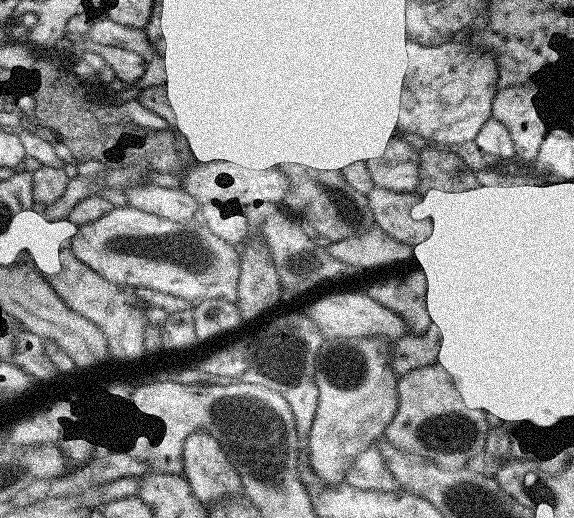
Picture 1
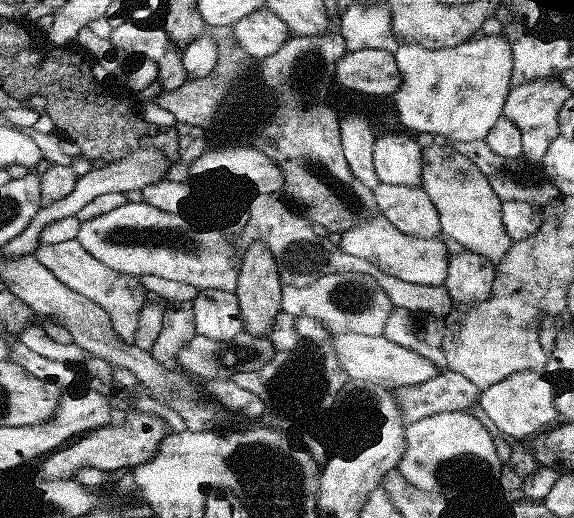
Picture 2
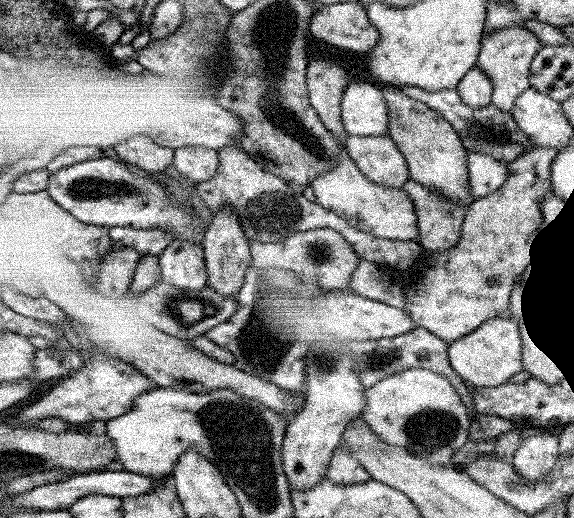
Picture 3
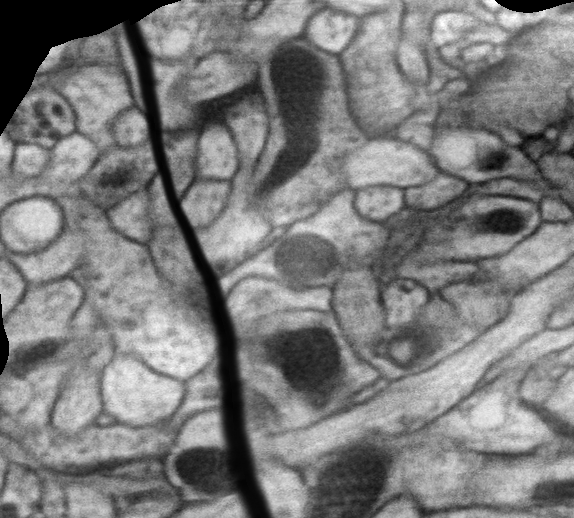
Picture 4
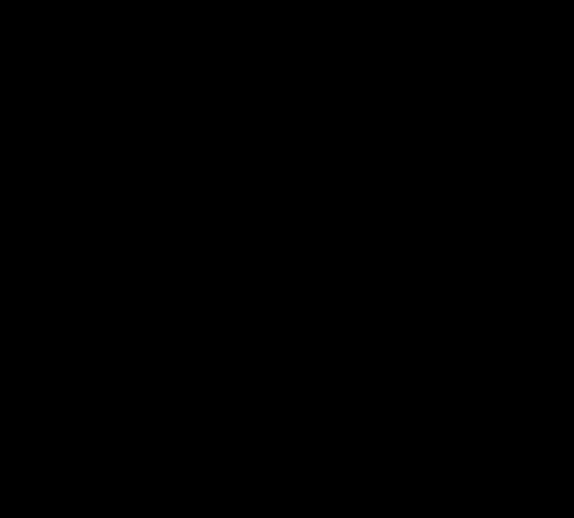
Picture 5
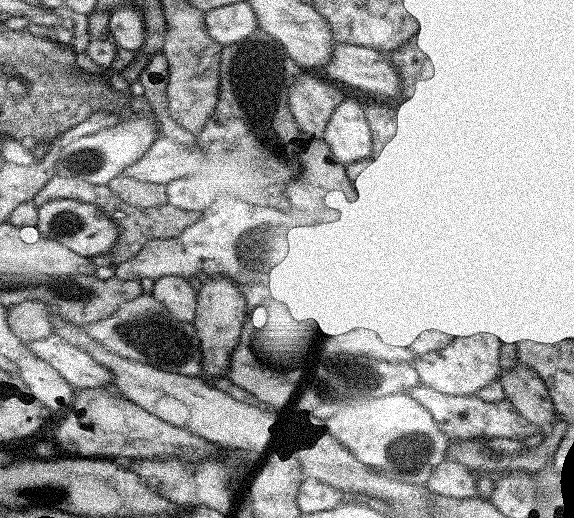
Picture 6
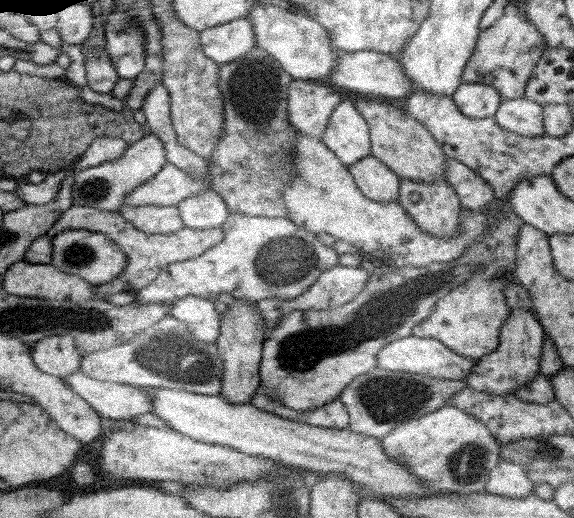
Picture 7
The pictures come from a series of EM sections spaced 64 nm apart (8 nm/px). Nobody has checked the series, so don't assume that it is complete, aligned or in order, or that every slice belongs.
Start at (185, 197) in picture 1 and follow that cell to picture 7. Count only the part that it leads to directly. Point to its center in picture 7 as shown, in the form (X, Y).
(155, 220)

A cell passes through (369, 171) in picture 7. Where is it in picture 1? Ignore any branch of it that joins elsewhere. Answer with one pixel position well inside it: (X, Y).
(406, 216)

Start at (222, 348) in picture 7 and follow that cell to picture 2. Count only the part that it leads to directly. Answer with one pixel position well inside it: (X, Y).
(259, 291)

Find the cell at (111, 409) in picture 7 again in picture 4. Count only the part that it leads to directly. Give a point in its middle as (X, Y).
(546, 342)

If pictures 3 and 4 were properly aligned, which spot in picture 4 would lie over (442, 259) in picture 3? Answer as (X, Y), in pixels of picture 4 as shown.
(179, 299)

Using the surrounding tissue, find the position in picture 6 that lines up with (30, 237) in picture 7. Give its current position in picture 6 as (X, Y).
(17, 199)

